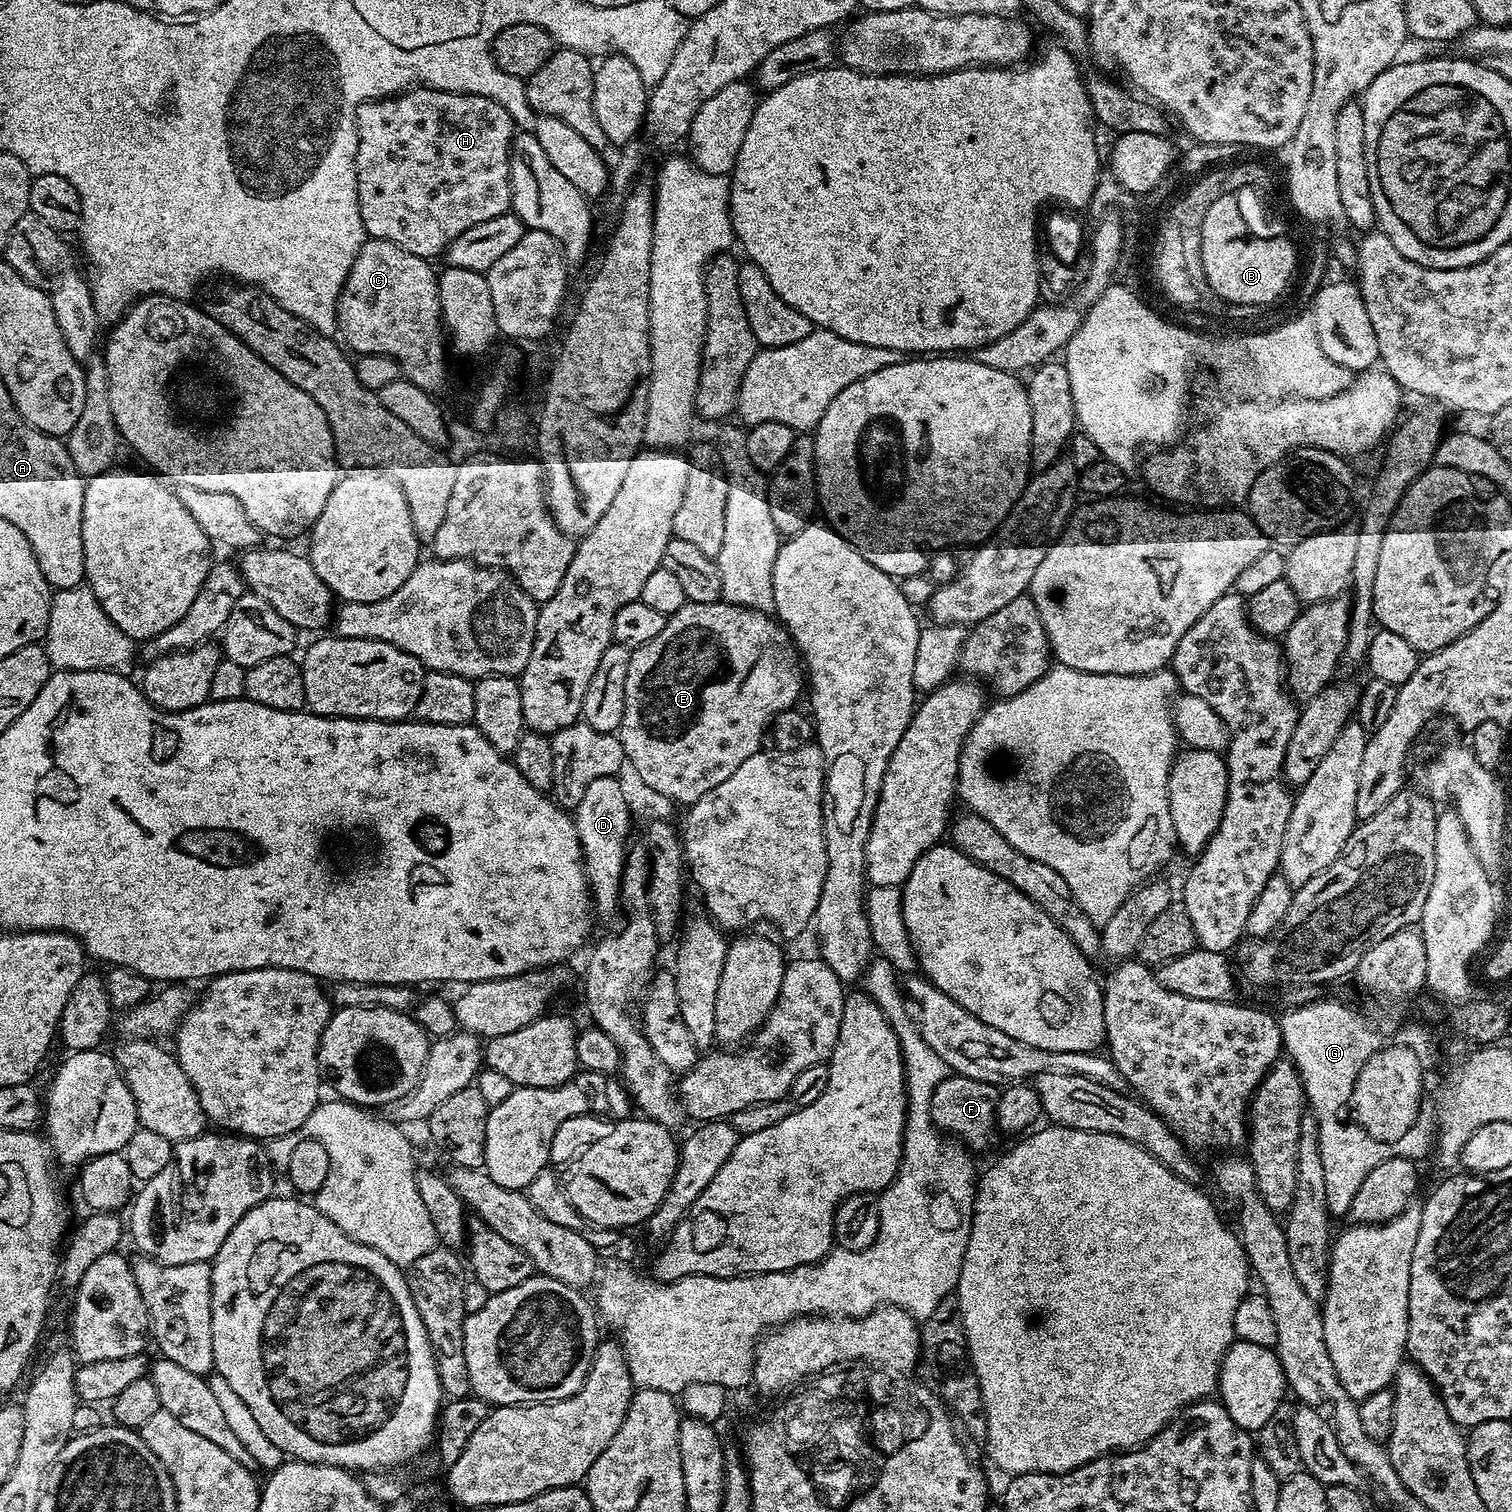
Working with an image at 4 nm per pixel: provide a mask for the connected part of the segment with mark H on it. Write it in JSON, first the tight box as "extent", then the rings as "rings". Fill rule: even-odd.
{"extent":[356,86,514,258],"rings":[[[413,86],[397,95],[386,96],[383,100],[367,100],[356,107],[356,133],[358,134],[358,150],[356,151],[356,185],[358,186],[358,210],[362,214],[365,233],[373,240],[389,240],[402,250],[415,256],[433,258],[447,253],[449,246],[470,226],[478,226],[478,222],[490,222],[490,218],[498,218],[498,214],[509,211],[512,202],[510,190],[510,150],[514,125],[510,114],[485,96],[471,96],[465,92],[443,92],[437,88]]]}

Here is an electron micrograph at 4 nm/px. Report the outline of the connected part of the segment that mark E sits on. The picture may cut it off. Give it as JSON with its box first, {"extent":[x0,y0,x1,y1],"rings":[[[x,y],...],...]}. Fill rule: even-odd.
{"extent":[619,602,806,806],"rings":[[[717,602],[715,604],[687,603],[673,616],[668,617],[666,626],[662,626],[662,634],[640,648],[635,649],[630,658],[630,670],[626,670],[626,702],[620,723],[619,738],[624,747],[625,757],[630,761],[630,768],[636,771],[636,776],[652,792],[665,796],[668,800],[677,800],[683,806],[690,806],[702,798],[702,794],[710,794],[714,786],[722,786],[746,758],[761,751],[764,742],[764,732],[770,721],[782,710],[793,707],[800,696],[800,687],[806,684],[806,676],[802,671],[800,653],[792,642],[792,637],[780,623],[779,619],[762,613],[758,609],[744,608],[740,604]]]}

